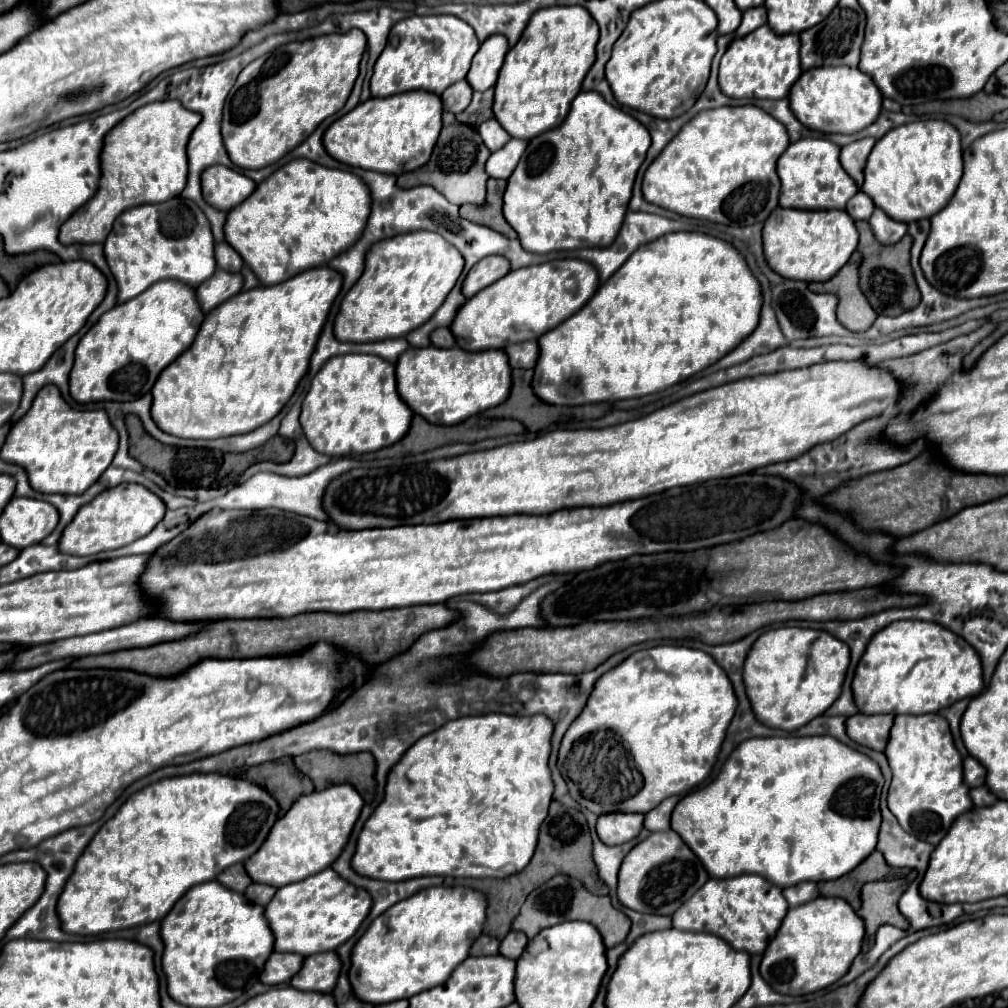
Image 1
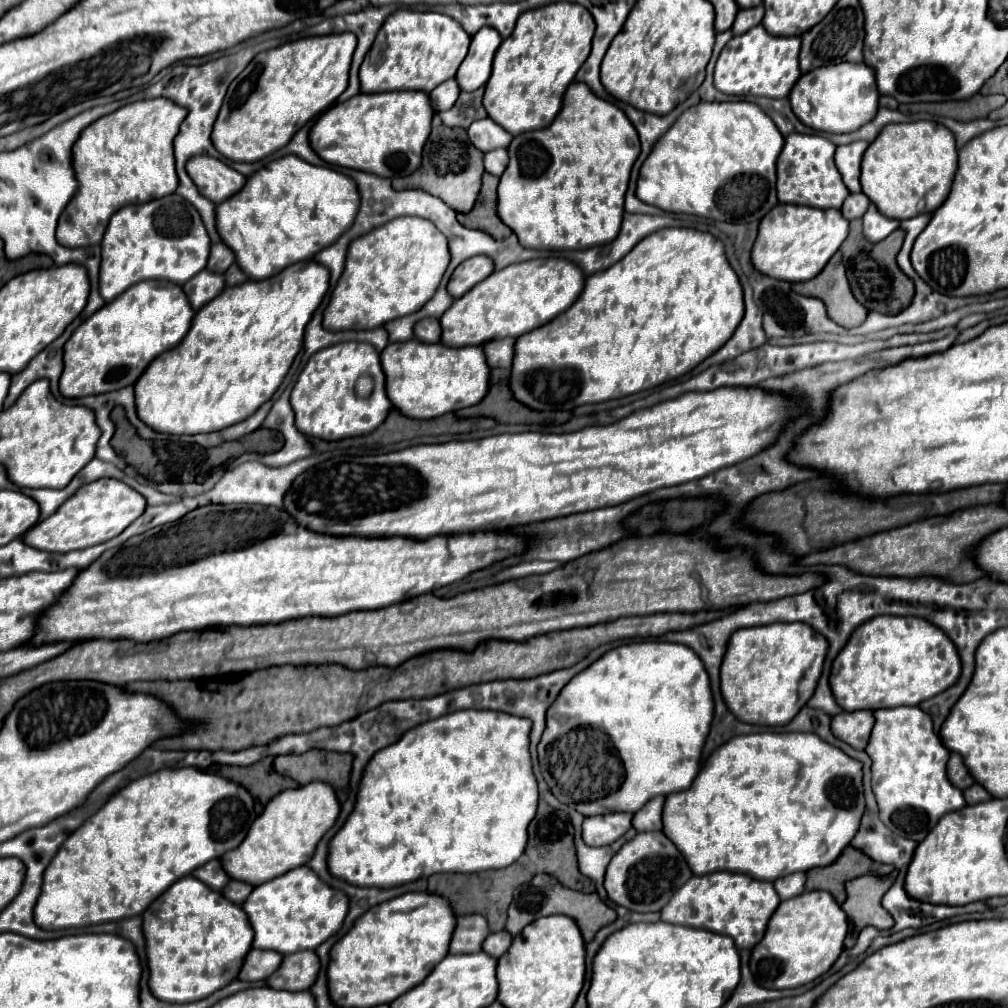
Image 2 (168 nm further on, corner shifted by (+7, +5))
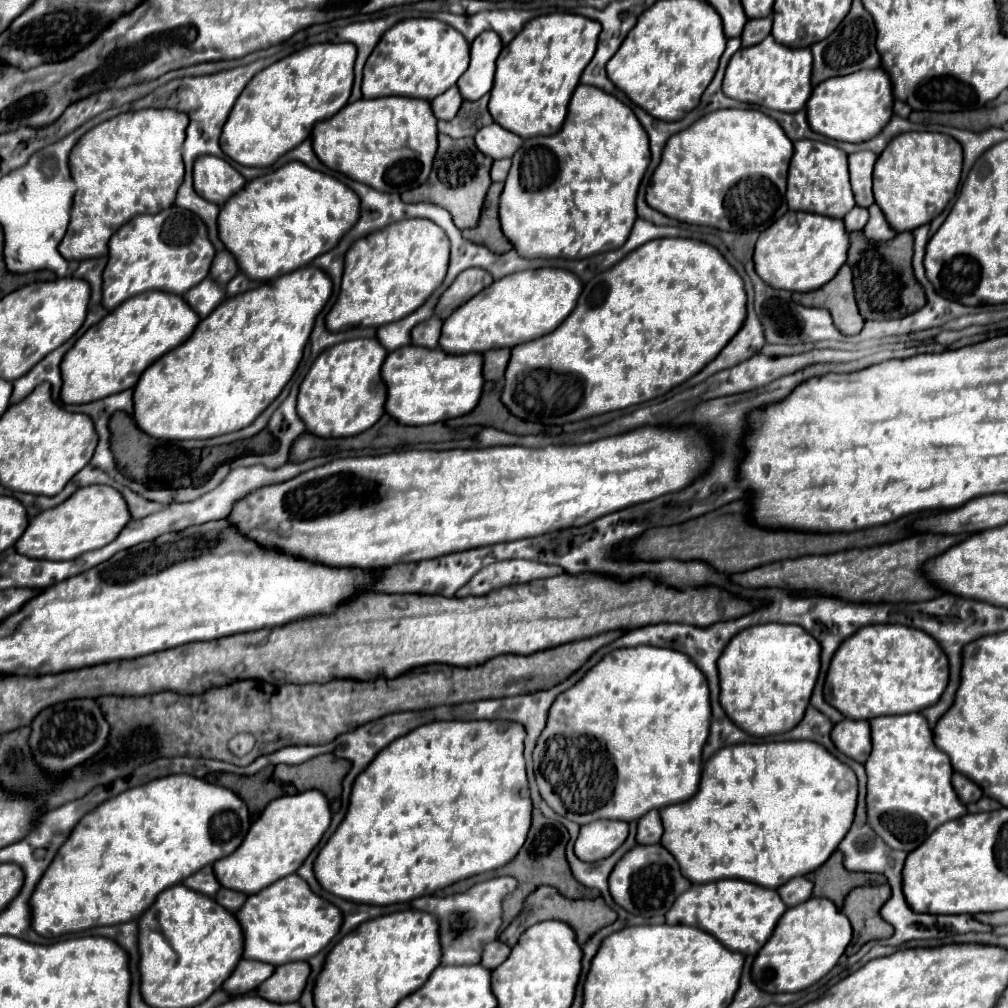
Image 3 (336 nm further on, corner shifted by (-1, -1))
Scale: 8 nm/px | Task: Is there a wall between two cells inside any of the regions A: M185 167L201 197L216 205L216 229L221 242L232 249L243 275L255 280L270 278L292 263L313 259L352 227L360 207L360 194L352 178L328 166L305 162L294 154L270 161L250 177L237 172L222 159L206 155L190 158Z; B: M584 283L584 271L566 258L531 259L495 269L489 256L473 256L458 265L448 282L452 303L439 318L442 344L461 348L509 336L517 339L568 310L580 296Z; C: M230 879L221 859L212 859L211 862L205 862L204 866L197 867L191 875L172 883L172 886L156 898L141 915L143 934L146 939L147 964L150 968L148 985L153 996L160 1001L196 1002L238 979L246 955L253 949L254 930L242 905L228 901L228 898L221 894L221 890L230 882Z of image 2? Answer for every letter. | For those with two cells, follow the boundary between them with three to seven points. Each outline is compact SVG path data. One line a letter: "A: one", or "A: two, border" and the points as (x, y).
A: two, border (247, 177), (244, 185), (238, 192), (216, 205)
B: two, border (494, 268), (482, 281), (476, 283), (459, 297), (452, 299)
C: two, border (190, 875), (197, 877), (210, 888), (220, 891)

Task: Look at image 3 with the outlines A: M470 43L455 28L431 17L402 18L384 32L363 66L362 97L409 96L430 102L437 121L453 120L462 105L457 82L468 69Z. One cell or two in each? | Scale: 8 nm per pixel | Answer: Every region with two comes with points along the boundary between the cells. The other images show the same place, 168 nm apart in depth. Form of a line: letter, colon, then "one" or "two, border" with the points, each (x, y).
A: two, border (456, 85), (451, 85), (429, 101)

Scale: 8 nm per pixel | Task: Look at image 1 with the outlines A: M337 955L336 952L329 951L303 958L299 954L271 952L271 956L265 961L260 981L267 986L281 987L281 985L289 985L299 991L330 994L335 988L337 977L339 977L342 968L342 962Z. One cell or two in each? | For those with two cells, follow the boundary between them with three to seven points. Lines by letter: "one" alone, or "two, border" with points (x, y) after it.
A: two, border (304, 958), (298, 970), (287, 982), (288, 984)

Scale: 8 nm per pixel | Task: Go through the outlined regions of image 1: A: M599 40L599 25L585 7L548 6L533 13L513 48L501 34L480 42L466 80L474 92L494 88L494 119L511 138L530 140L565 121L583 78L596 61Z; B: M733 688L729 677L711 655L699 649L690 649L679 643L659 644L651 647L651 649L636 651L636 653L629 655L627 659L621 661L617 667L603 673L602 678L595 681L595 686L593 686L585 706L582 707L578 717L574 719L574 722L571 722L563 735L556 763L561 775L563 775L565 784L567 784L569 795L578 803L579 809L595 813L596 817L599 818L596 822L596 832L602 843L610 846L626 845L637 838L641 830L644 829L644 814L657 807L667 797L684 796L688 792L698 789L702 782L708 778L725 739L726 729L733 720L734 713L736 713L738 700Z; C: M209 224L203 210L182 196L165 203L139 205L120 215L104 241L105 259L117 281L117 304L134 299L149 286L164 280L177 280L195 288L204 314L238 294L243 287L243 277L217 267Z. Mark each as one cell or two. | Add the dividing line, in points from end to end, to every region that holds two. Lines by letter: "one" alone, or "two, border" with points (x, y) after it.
A: two, border (510, 48), (506, 52), (498, 70), (494, 87)
B: two, border (643, 814), (638, 812), (618, 812), (603, 813), (597, 816)
C: two, border (217, 267), (211, 276), (195, 288)

